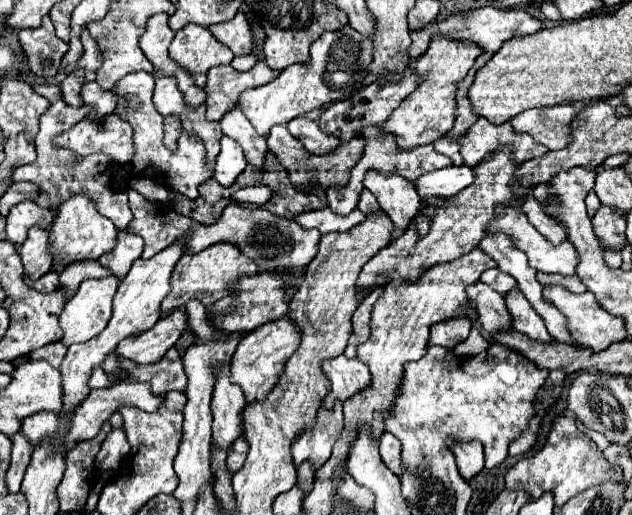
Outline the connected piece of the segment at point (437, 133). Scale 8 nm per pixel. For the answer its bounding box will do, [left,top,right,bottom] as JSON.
[383,34,483,150]

